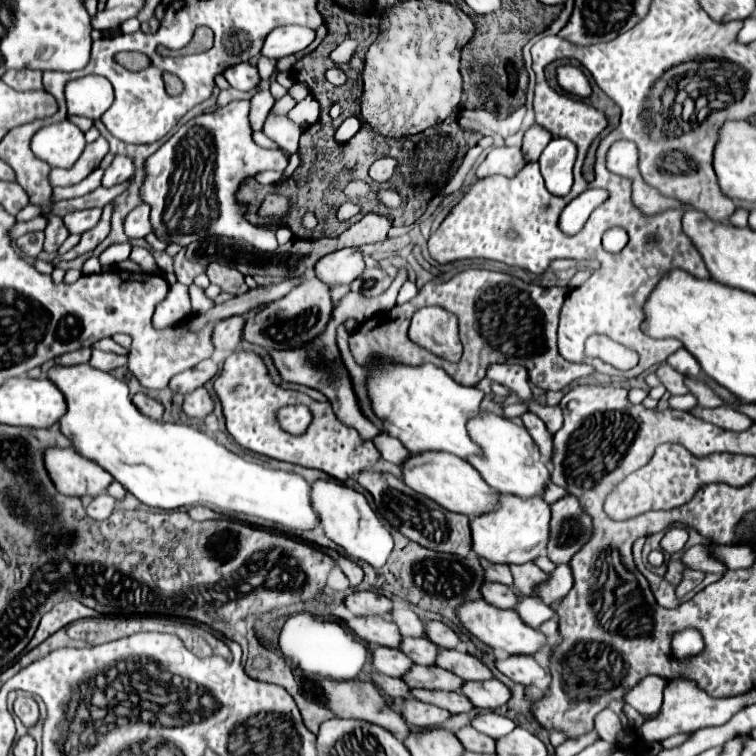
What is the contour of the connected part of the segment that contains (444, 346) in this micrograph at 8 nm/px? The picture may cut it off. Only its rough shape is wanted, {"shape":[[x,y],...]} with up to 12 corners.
{"shape":[[418,310],[408,334],[424,350],[460,362],[458,318]]}

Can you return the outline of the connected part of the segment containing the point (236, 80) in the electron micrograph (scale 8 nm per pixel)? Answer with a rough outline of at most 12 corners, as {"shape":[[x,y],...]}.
{"shape":[[236,64],[224,78],[236,90],[256,90],[258,68]]}

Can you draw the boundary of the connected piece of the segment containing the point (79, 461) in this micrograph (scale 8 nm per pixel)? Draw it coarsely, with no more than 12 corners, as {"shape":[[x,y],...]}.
{"shape":[[46,448],[64,496],[98,496],[112,482],[74,448]]}

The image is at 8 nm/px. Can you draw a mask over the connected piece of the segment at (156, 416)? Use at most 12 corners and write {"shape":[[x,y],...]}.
{"shape":[[146,394],[132,398],[142,414],[162,420],[164,408]]}

